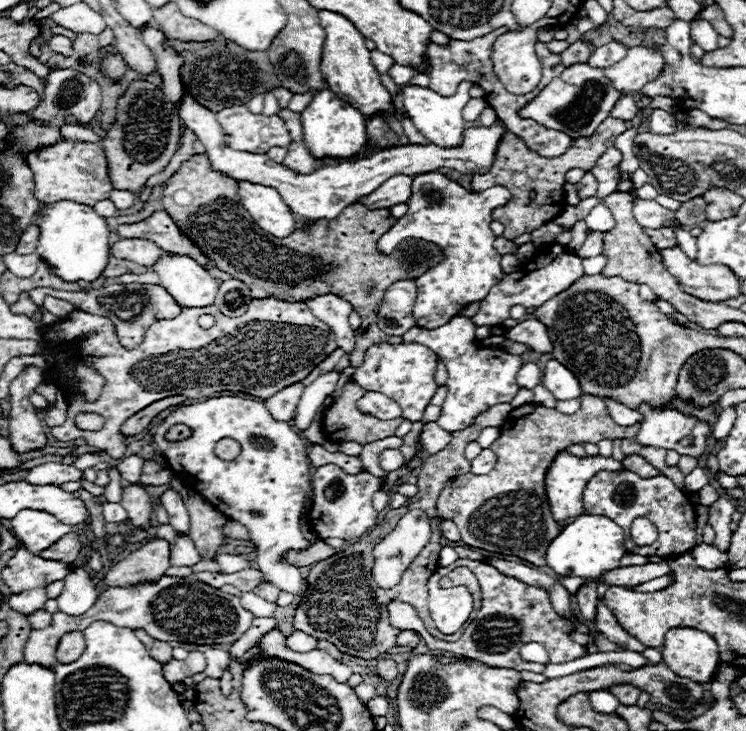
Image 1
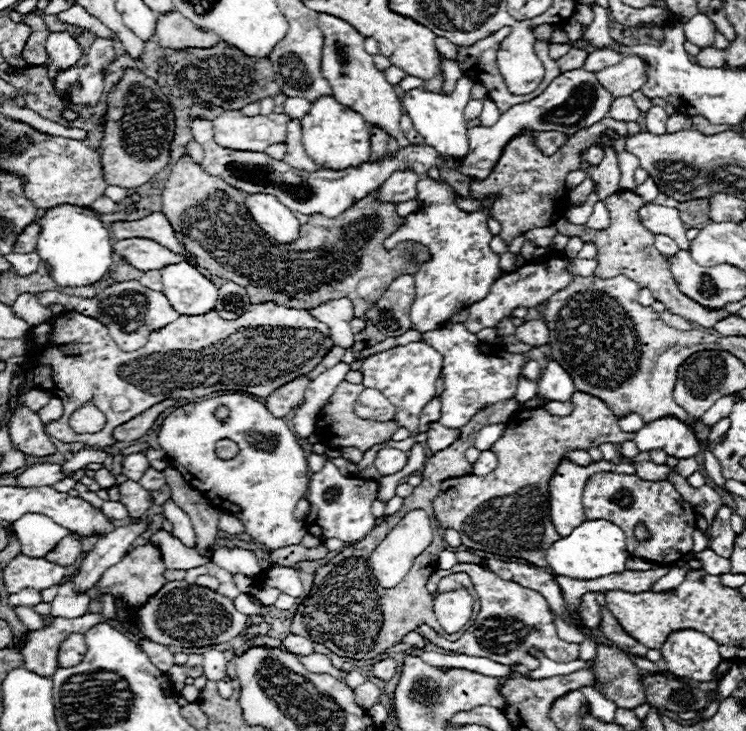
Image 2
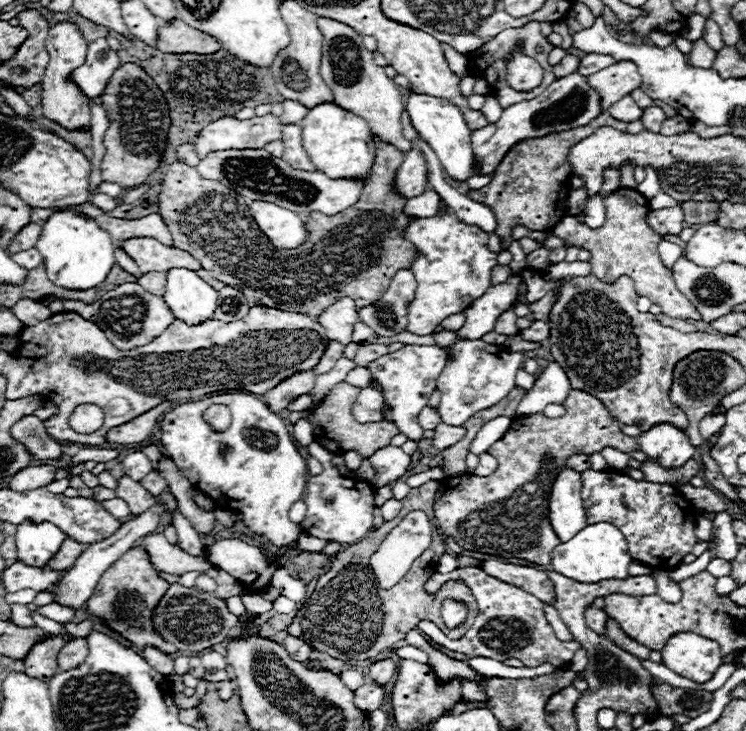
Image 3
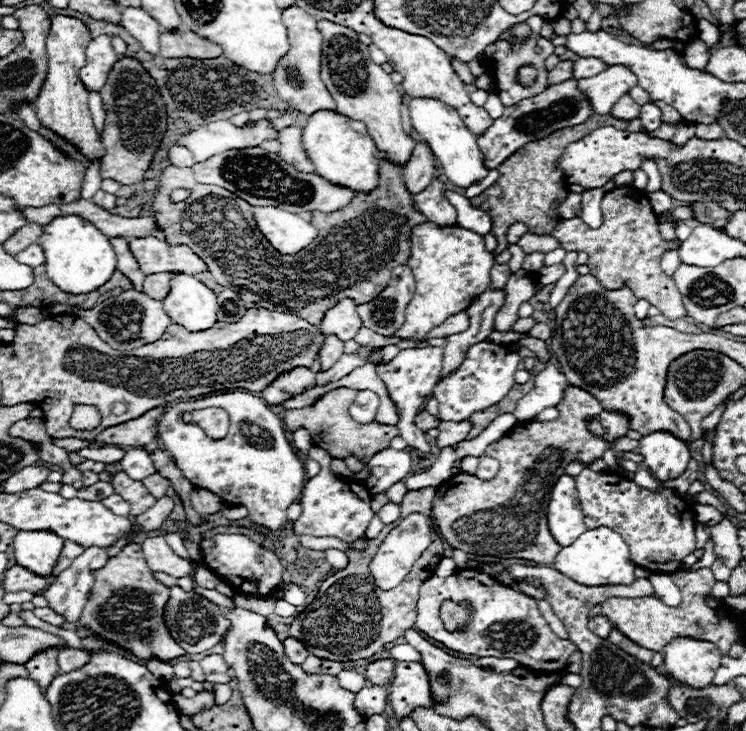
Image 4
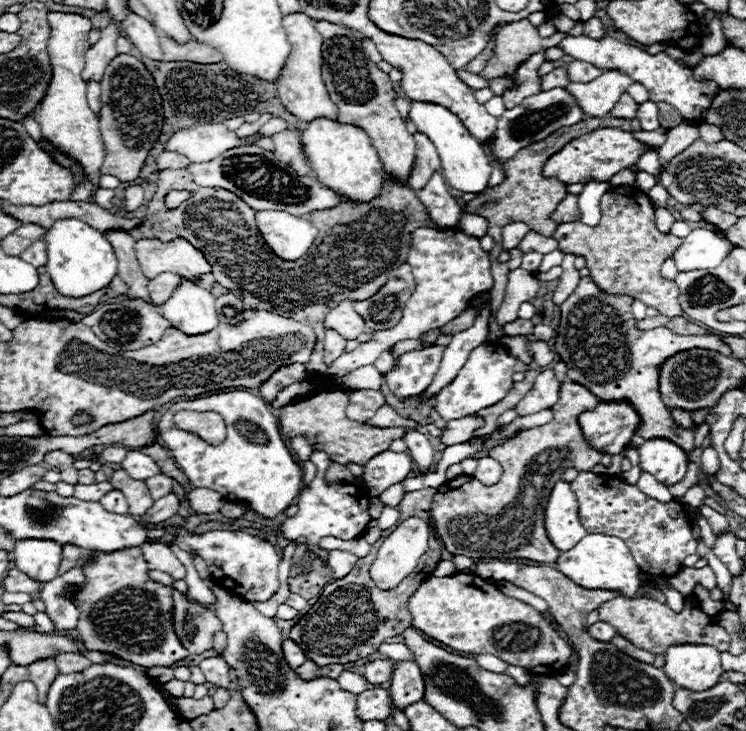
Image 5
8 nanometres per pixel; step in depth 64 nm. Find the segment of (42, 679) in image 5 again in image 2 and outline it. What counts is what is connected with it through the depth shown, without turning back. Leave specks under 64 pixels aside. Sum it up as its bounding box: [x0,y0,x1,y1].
[22,596,114,676]

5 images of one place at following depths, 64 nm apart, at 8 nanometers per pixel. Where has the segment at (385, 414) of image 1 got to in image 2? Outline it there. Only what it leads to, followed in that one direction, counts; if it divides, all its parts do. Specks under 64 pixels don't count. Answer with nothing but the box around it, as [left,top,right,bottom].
[354,388,394,420]

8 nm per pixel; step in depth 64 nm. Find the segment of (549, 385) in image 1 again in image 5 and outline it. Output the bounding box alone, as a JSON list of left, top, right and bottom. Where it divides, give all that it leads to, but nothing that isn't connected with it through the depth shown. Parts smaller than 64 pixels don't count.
[516,368,560,416]

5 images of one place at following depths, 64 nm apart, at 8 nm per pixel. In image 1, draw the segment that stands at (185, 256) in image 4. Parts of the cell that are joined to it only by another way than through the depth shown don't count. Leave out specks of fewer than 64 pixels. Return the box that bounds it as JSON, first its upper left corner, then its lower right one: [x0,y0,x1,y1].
[112,238,166,268]

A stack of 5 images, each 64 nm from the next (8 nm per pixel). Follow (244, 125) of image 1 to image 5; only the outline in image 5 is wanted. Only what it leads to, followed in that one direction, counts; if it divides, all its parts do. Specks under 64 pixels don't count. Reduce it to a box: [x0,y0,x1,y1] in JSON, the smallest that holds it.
[164,124,246,162]

